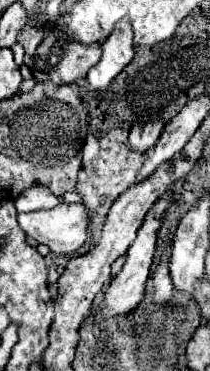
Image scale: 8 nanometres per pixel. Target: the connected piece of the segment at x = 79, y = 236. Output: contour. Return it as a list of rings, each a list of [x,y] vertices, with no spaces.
[[[59,203],[49,211],[19,213],[25,235],[47,245],[57,255],[75,253],[87,239],[89,215],[81,203]]]

